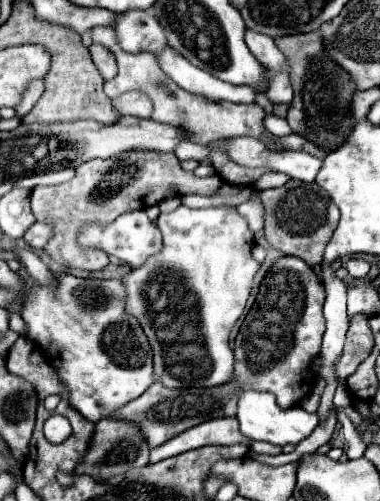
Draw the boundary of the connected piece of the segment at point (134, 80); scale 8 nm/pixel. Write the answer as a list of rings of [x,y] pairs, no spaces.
[[[94,28],[94,42],[104,44],[106,48],[110,48],[116,56],[118,62],[118,74],[114,80],[104,84],[104,92],[112,98],[112,96],[120,96],[128,90],[140,90],[144,94],[150,96],[152,104],[154,104],[154,114],[152,120],[158,122],[166,122],[166,124],[174,124],[180,126],[188,138],[192,142],[198,144],[210,144],[214,140],[222,140],[222,138],[234,138],[234,136],[252,136],[262,140],[270,150],[278,150],[272,142],[266,140],[266,128],[262,124],[264,120],[264,110],[258,104],[234,104],[234,102],[214,102],[208,98],[202,98],[198,94],[190,94],[186,90],[182,90],[180,86],[176,86],[176,82],[172,78],[168,78],[166,74],[162,74],[162,68],[158,66],[158,60],[154,54],[150,52],[142,52],[142,54],[126,54],[116,40],[116,34],[112,28]]]

